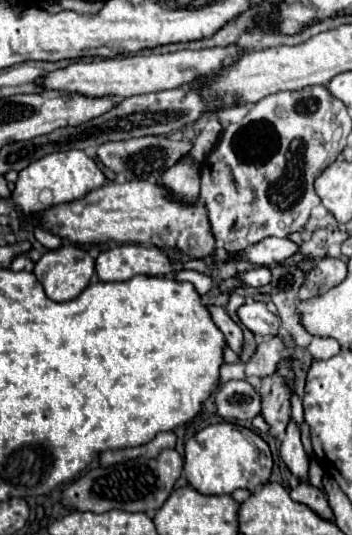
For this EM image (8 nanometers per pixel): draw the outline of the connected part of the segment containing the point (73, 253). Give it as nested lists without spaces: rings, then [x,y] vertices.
[[[63,245],[47,251],[33,269],[45,293],[53,301],[75,299],[95,273],[95,259],[77,245]]]

